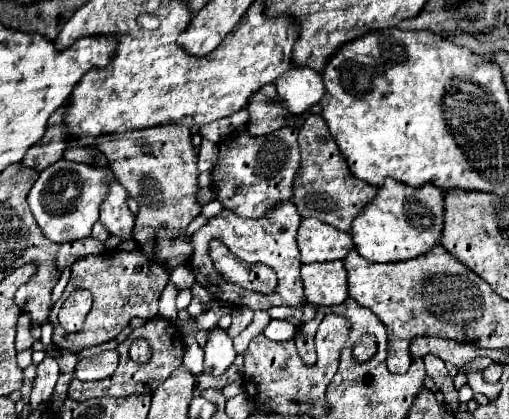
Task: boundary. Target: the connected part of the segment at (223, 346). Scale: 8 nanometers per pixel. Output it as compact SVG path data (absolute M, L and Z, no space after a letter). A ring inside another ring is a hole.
M212 327L208 329L208 341L204 345L204 373L220 377L236 359L232 339L226 329Z

